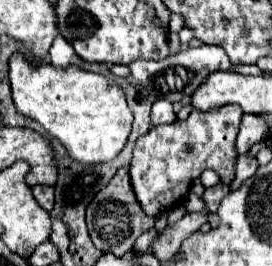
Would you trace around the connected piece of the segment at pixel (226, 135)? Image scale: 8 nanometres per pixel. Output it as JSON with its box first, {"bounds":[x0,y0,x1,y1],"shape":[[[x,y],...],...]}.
{"bounds":[129,104,243,218],"shape":[[[227,104],[209,112],[193,110],[187,120],[153,126],[147,134],[137,138],[129,176],[133,192],[149,218],[183,204],[193,180],[199,178],[203,170],[217,172],[225,184],[235,180],[235,162],[239,156],[235,152],[235,136],[239,132],[241,116],[243,108],[237,104]]]}

